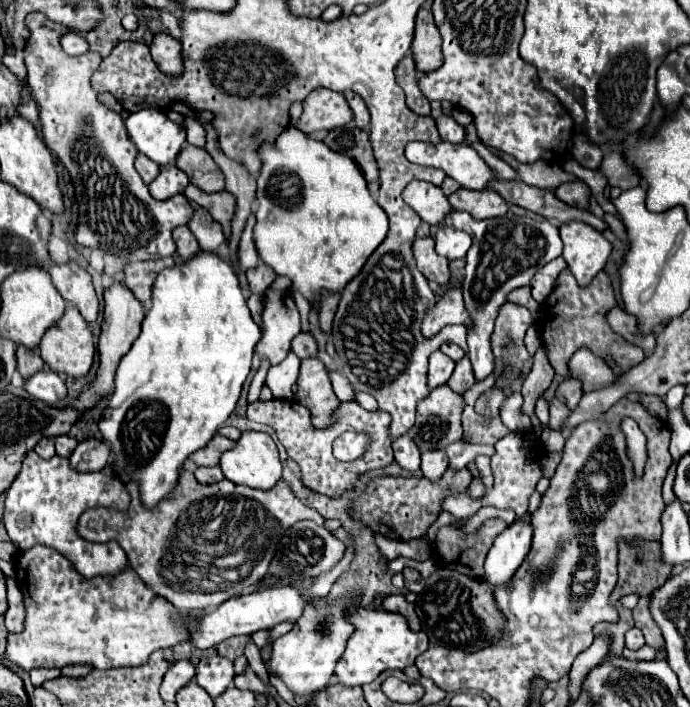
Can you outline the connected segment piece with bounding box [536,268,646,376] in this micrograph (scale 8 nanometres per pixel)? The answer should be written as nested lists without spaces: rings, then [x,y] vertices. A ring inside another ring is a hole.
[[[564,268],[558,274],[552,294],[540,304],[538,320],[536,320],[536,330],[540,334],[542,346],[546,348],[548,360],[550,360],[552,368],[556,370],[556,374],[560,374],[560,376],[570,374],[568,360],[572,358],[572,354],[578,348],[592,350],[592,354],[602,358],[616,376],[626,372],[628,368],[640,364],[646,358],[640,348],[626,342],[622,336],[618,336],[608,326],[606,314],[608,314],[608,310],[612,310],[612,306],[616,306],[616,296],[614,296],[614,288],[612,288],[612,282],[610,282],[610,276],[606,274],[606,270],[600,270],[600,274],[588,286],[578,286],[576,278],[572,276],[572,272],[568,268]]]

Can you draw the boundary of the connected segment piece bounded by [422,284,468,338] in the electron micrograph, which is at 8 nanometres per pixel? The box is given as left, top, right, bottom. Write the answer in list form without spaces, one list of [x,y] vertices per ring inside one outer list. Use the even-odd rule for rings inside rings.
[[[460,284],[444,290],[444,294],[436,300],[436,306],[428,310],[422,320],[422,334],[424,338],[432,338],[448,324],[464,324],[468,328],[468,310],[464,310]]]

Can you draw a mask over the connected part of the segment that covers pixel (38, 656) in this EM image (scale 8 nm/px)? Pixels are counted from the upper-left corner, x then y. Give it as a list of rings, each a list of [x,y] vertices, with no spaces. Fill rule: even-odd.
[[[46,546],[18,554],[14,564],[26,604],[26,628],[22,634],[8,636],[6,658],[24,670],[86,662],[100,670],[140,666],[154,650],[188,640],[184,626],[190,618],[158,598],[130,566],[116,576],[92,580],[80,576],[68,558]]]

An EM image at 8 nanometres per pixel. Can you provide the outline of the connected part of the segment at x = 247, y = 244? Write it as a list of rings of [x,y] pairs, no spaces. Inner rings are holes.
[[[252,214],[248,218],[248,222],[246,222],[246,228],[244,228],[240,244],[238,244],[238,264],[244,270],[256,268],[260,264],[260,258],[258,258],[258,252],[254,250],[254,240],[252,240],[252,228],[254,228],[254,224],[256,224],[256,216]]]

